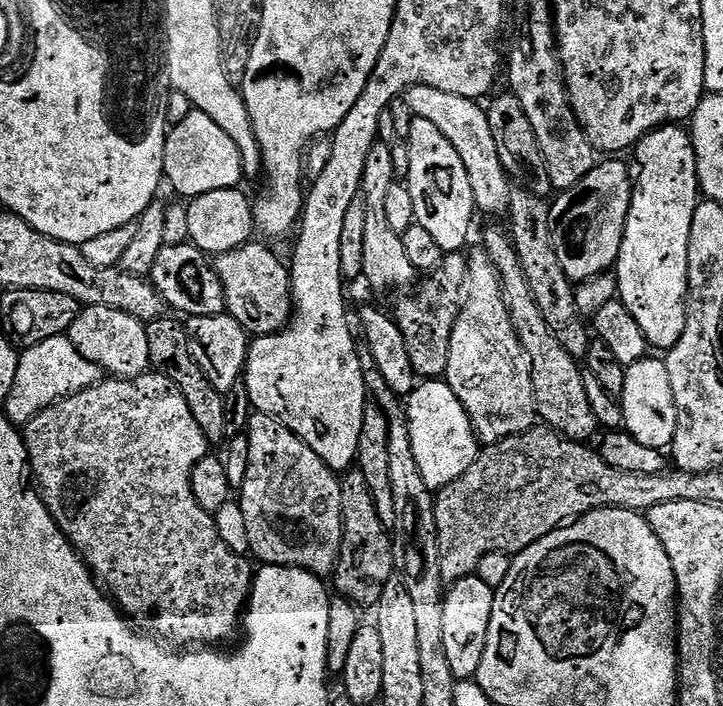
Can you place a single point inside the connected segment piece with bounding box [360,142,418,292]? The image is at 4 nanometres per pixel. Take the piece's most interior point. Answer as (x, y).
(385, 264)

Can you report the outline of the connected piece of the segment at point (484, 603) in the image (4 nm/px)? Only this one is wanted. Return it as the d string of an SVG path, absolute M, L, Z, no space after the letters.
M475 574L455 580L444 593L442 646L446 650L450 670L454 670L457 680L473 679L478 674L478 666L482 666L495 597L496 589L486 586L486 582L482 582L482 578Z

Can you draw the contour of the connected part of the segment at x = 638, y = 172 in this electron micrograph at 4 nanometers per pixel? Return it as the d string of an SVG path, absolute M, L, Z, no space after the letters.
M666 124L635 145L630 214L614 269L620 303L634 314L649 345L661 350L673 348L686 330L690 222L694 222L694 210L702 196L692 137L682 129Z

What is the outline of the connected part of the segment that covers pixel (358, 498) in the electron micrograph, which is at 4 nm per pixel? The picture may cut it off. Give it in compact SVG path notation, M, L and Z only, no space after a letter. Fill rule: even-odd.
M349 470L340 476L342 490L342 546L338 554L338 562L334 573L335 591L357 606L374 606L382 598L382 590L386 590L386 582L394 578L396 563L392 549L390 529L382 526L382 518L378 518L378 510L374 506L374 498L370 494L370 485L366 482L366 474L358 470Z

